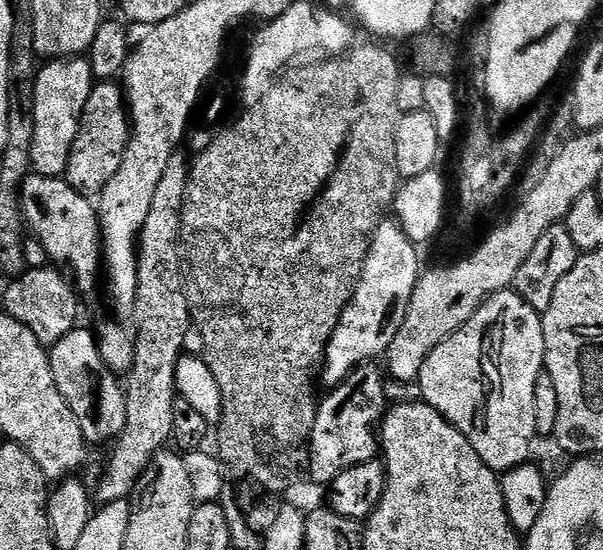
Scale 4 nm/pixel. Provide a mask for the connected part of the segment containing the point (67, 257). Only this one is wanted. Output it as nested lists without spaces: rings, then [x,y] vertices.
[[[32,174],[24,181],[24,187],[20,190],[20,206],[24,211],[25,225],[30,229],[34,239],[44,247],[49,261],[53,265],[67,270],[74,281],[75,287],[81,293],[94,291],[96,288],[96,276],[98,280],[102,272],[102,245],[100,243],[98,212],[93,201],[89,197],[75,192],[69,186],[67,180],[63,178]]]

